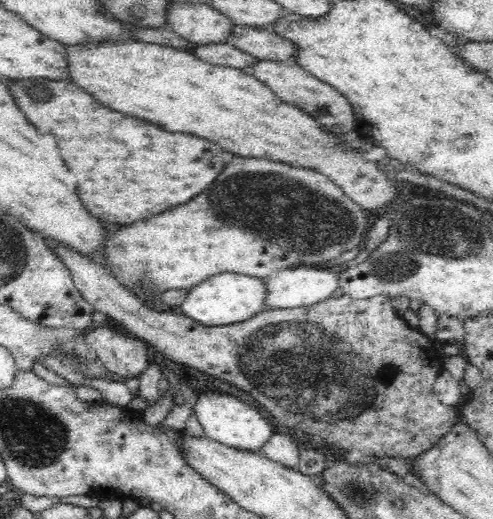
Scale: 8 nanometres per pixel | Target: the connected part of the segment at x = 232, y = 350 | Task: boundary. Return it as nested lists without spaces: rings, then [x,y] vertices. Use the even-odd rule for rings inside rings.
[[[46,239],[48,246],[53,250],[53,253],[60,257],[63,265],[70,271],[72,280],[74,281],[75,287],[80,291],[83,299],[93,306],[94,311],[99,311],[103,315],[107,315],[113,324],[117,324],[125,333],[134,335],[139,340],[147,343],[151,343],[159,353],[162,353],[164,357],[174,364],[178,365],[189,365],[199,371],[209,375],[215,375],[231,385],[236,385],[239,389],[247,391],[251,395],[251,401],[254,401],[254,405],[259,405],[262,413],[267,413],[267,417],[271,417],[271,421],[277,421],[280,425],[285,425],[285,428],[289,430],[295,430],[295,432],[305,432],[307,436],[320,437],[323,442],[332,445],[333,447],[340,447],[347,451],[353,451],[360,455],[371,455],[378,457],[405,457],[411,458],[422,454],[424,451],[431,449],[437,442],[441,441],[447,433],[453,429],[453,425],[462,421],[460,416],[459,408],[456,406],[447,406],[440,403],[435,397],[434,383],[439,375],[439,372],[444,369],[441,360],[444,355],[437,355],[437,350],[434,348],[437,341],[431,341],[421,334],[418,330],[413,330],[405,323],[405,320],[393,310],[391,306],[391,297],[385,297],[384,295],[375,295],[369,299],[353,299],[348,295],[343,294],[340,297],[330,297],[325,301],[320,301],[315,305],[309,307],[299,307],[293,309],[271,309],[263,310],[256,313],[253,317],[239,323],[222,326],[207,326],[200,324],[198,321],[192,320],[183,314],[175,314],[169,311],[154,310],[145,305],[141,298],[138,298],[133,292],[129,291],[123,285],[121,285],[114,277],[107,271],[103,265],[95,260],[85,256],[79,252],[73,250],[73,248],[67,246],[67,244],[61,244],[55,240]]]

